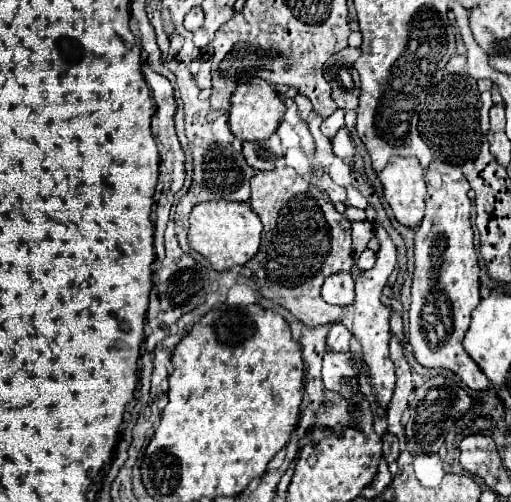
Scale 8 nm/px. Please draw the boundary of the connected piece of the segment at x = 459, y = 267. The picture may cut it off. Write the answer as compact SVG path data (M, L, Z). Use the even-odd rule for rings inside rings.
M432 161L424 173L428 197L426 213L414 237L414 279L410 303L410 333L408 341L414 357L424 367L444 367L460 375L460 379L476 391L490 387L488 377L472 361L462 347L462 339L470 325L470 313L480 303L478 295L478 259L474 251L474 235L470 225L468 181L454 165Z

